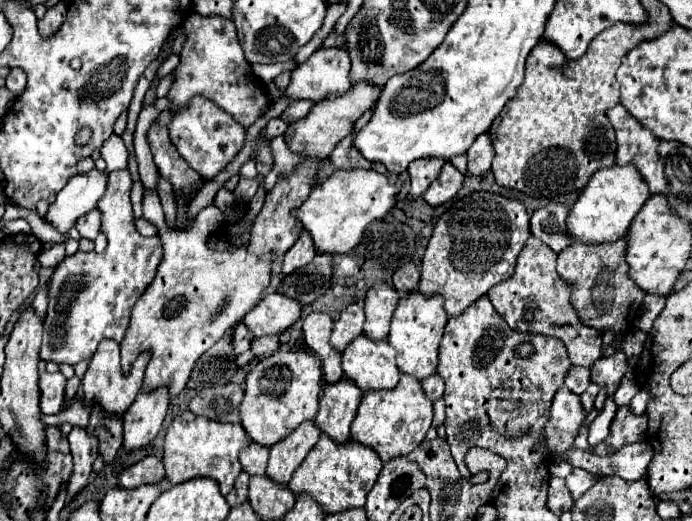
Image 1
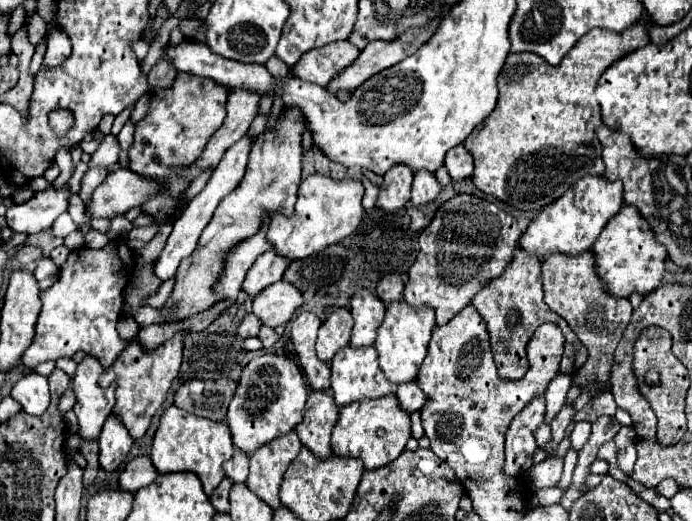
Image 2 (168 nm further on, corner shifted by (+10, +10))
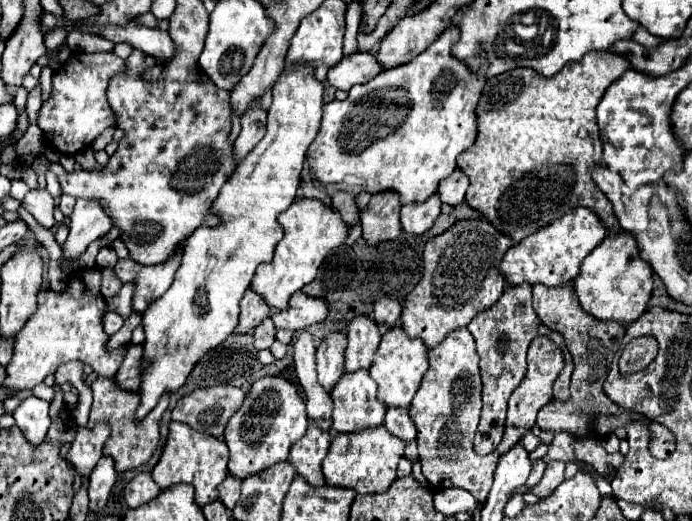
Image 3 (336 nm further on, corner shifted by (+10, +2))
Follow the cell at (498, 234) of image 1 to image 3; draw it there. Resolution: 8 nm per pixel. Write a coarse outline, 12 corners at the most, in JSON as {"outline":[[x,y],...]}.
{"outline":[[487,220],[425,244],[401,328],[435,348],[505,290]]}

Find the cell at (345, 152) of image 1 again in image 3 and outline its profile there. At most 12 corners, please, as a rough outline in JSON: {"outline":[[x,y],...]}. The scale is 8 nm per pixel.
{"outline":[[335,192],[331,206],[345,226],[359,222],[355,200],[347,192]]}

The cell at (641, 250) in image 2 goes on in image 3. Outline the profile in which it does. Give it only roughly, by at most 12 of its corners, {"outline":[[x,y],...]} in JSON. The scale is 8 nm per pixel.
{"outline":[[629,232],[609,234],[573,280],[597,320],[635,322],[653,272]]}

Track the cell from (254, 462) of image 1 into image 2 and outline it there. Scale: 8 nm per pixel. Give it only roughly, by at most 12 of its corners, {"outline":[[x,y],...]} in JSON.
{"outline":[[235,450],[223,464],[227,478],[245,482],[249,454]]}

